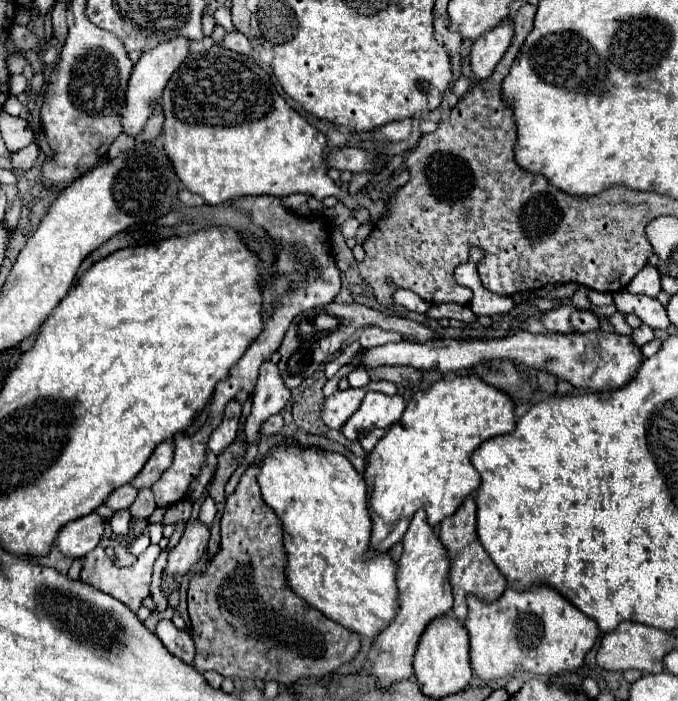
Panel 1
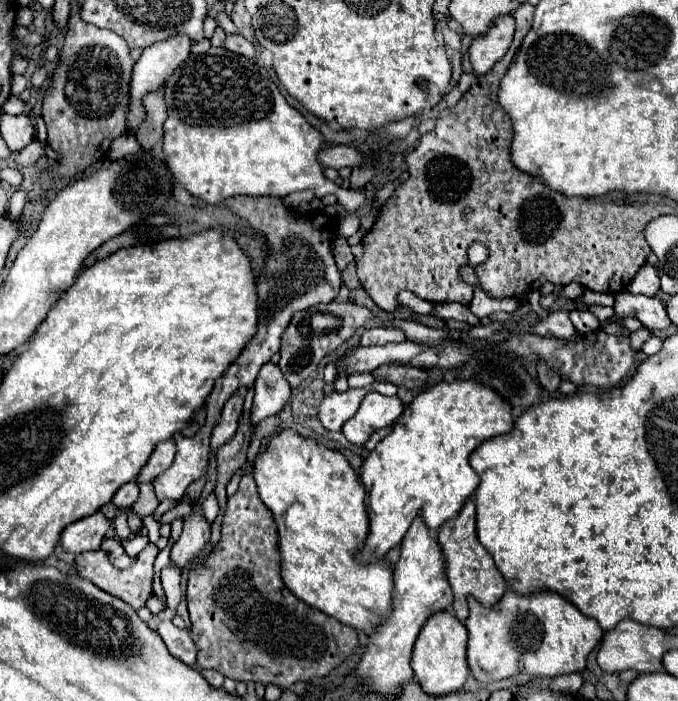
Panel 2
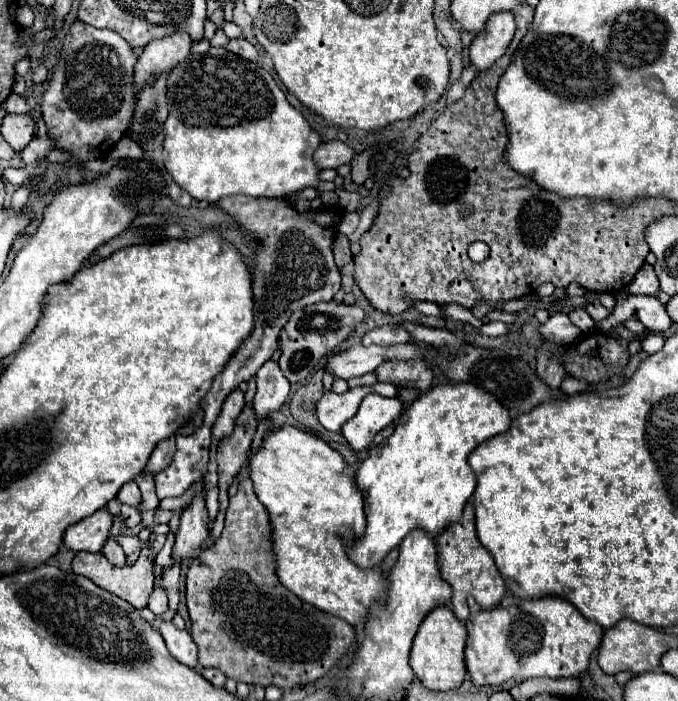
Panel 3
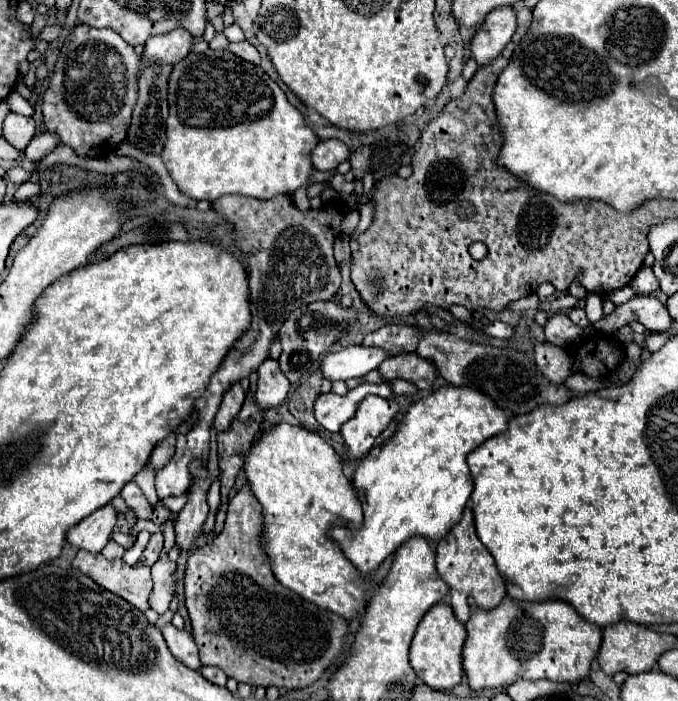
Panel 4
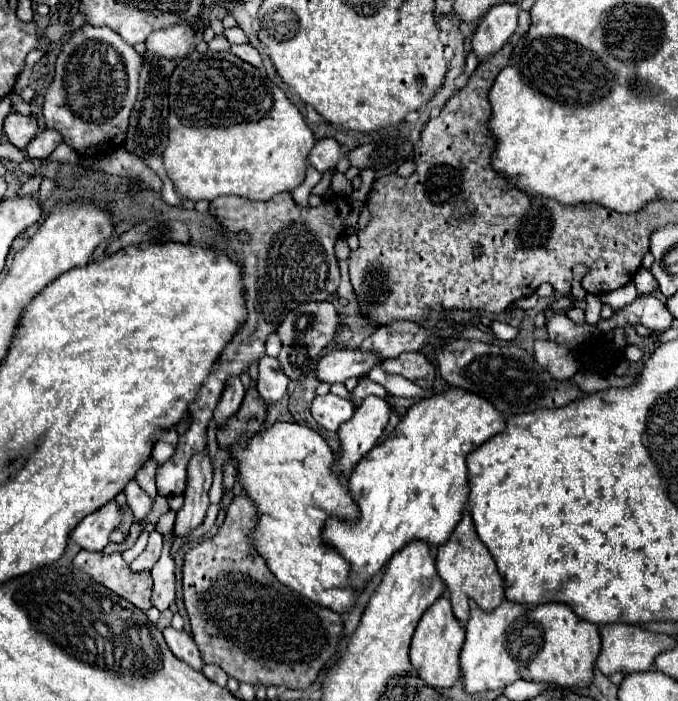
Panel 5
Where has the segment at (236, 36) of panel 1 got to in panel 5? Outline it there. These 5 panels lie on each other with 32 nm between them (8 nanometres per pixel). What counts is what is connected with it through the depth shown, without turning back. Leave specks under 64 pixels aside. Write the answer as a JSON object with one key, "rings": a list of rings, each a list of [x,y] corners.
{"rings":[[[232,44],[230,52],[236,54],[238,58],[242,58],[244,62],[250,62],[252,66],[262,68],[262,58],[260,58],[260,54],[258,54],[258,50],[254,46],[250,46],[250,44]]]}

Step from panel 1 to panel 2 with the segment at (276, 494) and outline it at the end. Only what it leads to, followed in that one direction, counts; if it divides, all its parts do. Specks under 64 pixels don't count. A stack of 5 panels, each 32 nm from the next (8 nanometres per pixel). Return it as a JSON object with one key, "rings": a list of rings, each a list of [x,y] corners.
{"rings":[[[282,430],[272,436],[268,450],[256,456],[254,480],[262,502],[272,510],[278,524],[284,584],[312,608],[318,608],[338,622],[370,636],[380,626],[380,622],[392,614],[394,566],[386,558],[370,564],[356,560],[356,554],[360,548],[364,548],[370,528],[366,512],[366,488],[360,476],[352,470],[340,452],[328,450],[310,438],[302,438],[294,430]]]}

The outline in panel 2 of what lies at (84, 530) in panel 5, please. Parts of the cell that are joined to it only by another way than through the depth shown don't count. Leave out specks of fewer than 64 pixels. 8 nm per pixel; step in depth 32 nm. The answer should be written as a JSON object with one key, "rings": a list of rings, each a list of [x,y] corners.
{"rings":[[[102,512],[80,518],[62,530],[60,546],[64,552],[72,552],[76,556],[88,550],[96,550],[100,548],[100,542],[108,526],[110,526],[110,520]]]}

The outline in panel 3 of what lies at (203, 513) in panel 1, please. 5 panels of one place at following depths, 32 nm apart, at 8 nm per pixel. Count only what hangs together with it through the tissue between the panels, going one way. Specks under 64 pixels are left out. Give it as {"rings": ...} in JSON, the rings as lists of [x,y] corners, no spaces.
{"rings":[[[212,488],[208,494],[206,494],[206,510],[208,510],[208,520],[212,522],[218,514],[218,494],[216,494],[216,488]]]}

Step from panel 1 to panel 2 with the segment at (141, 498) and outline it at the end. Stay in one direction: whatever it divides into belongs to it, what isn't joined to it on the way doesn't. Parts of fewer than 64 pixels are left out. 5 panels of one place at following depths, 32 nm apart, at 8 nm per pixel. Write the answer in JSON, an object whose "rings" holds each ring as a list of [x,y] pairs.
{"rings":[[[152,484],[140,486],[140,496],[138,496],[138,500],[134,502],[134,506],[132,506],[134,514],[140,516],[140,518],[146,518],[146,516],[150,516],[156,508],[158,508],[158,500],[156,500],[156,494],[154,494]]]}

